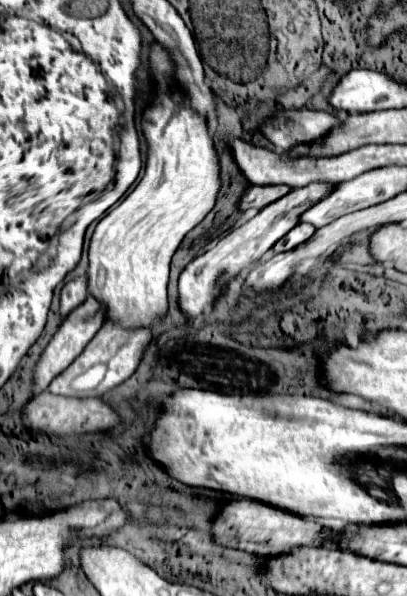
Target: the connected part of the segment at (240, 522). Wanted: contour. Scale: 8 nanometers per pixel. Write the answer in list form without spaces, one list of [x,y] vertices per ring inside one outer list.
[[[230,500],[222,506],[222,512],[214,524],[214,534],[226,542],[226,546],[234,546],[238,550],[250,550],[254,554],[280,556],[288,554],[294,548],[302,546],[336,546],[340,534],[332,528],[304,520],[288,510],[280,510],[256,500]]]

